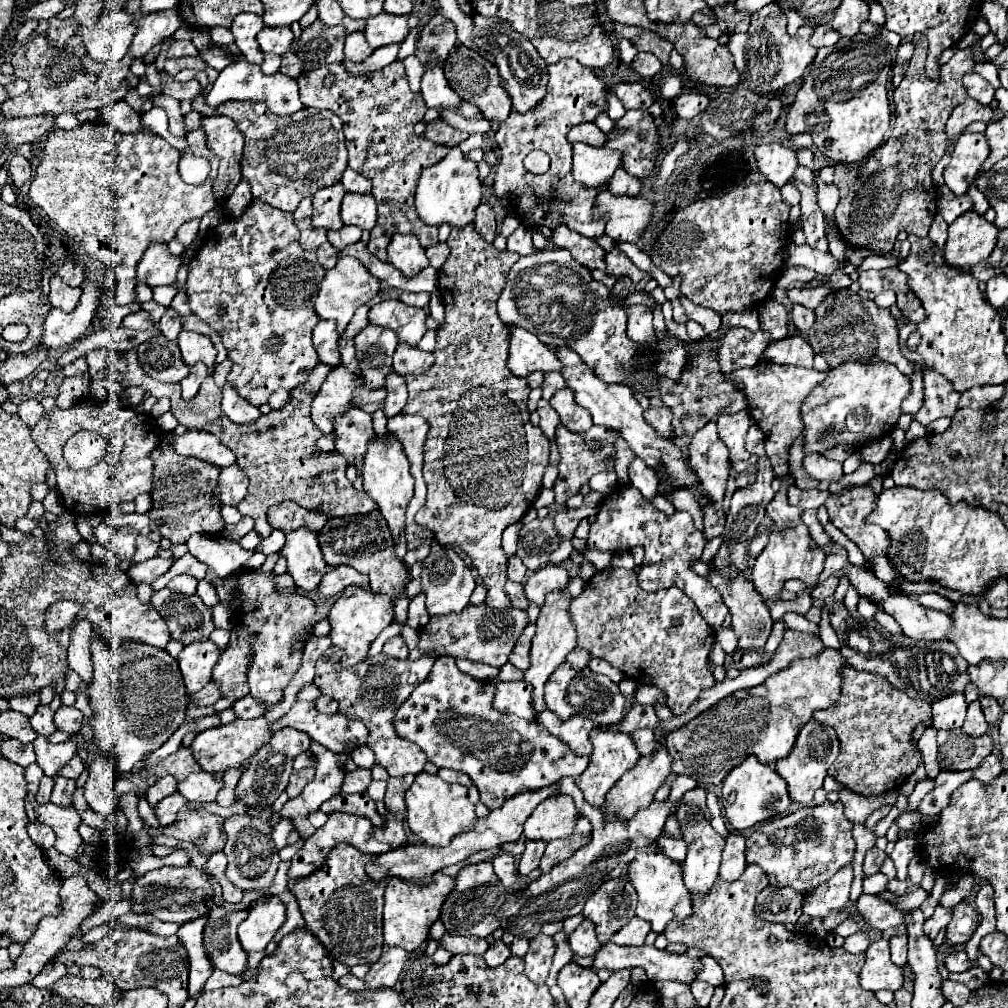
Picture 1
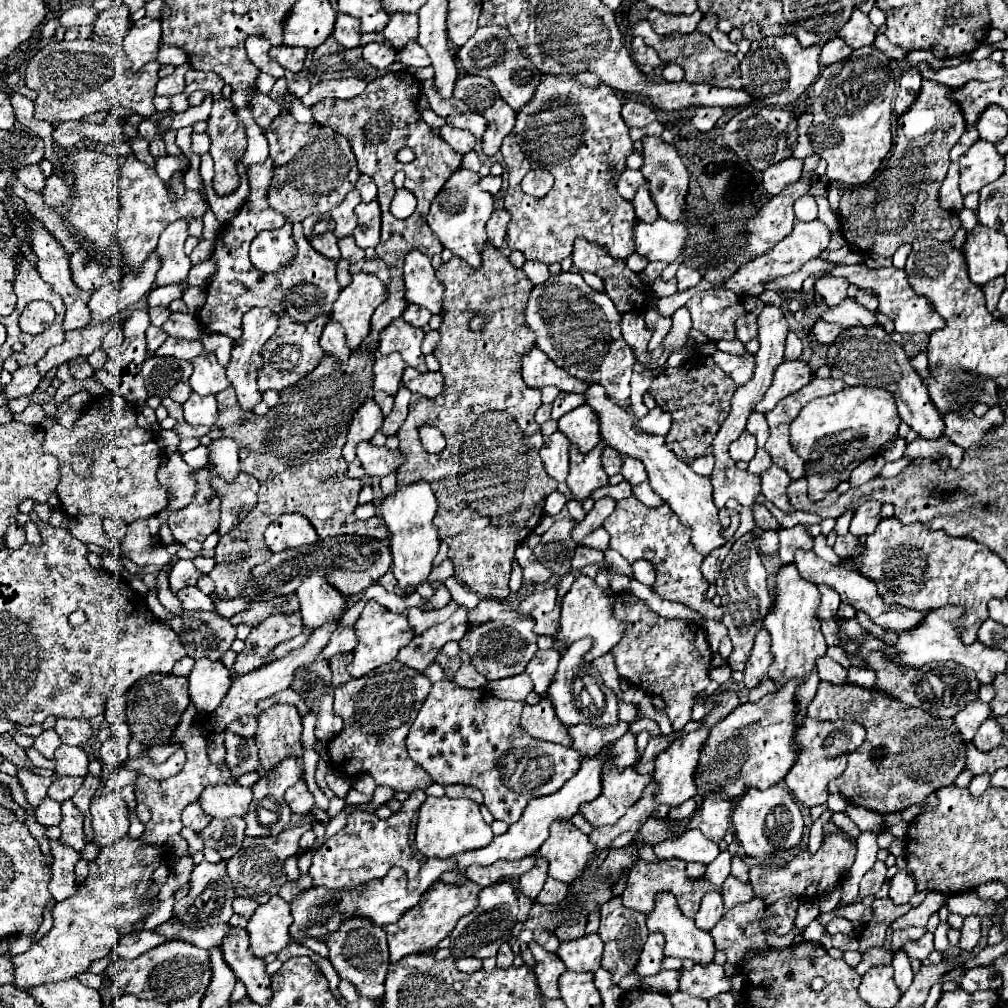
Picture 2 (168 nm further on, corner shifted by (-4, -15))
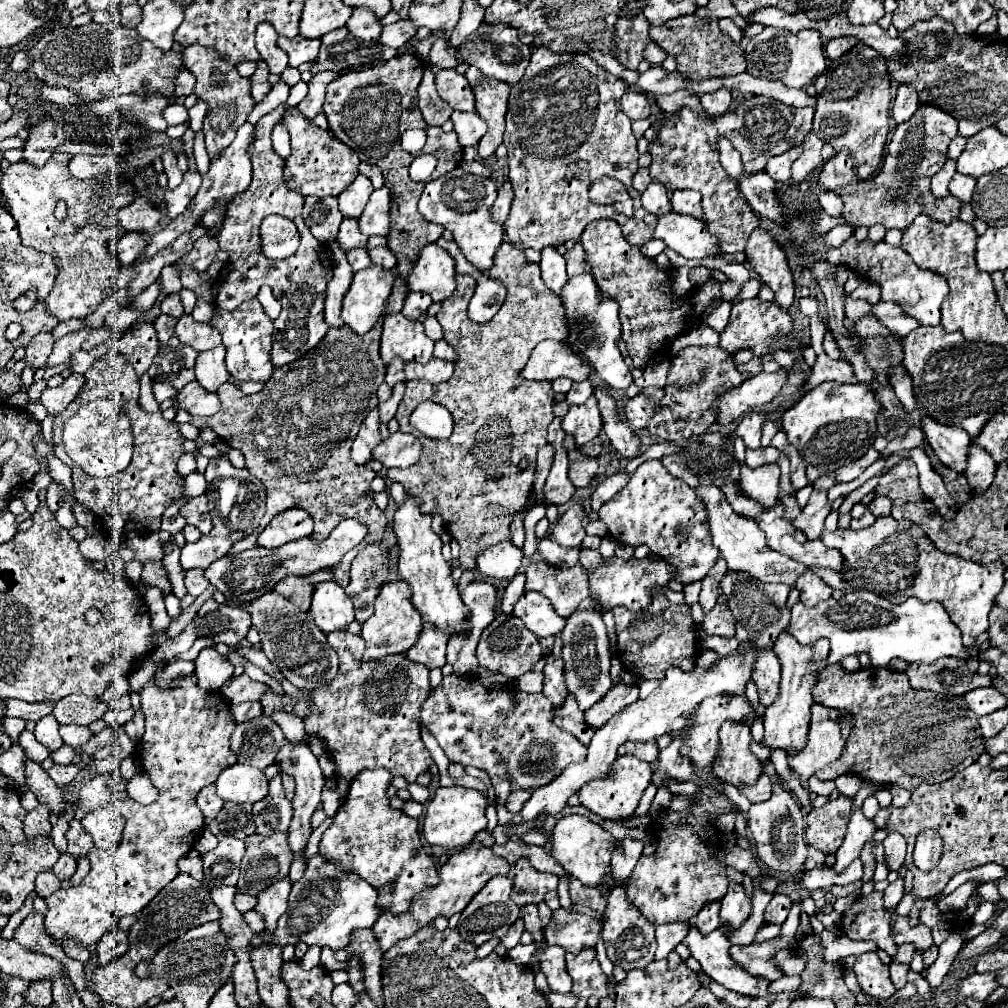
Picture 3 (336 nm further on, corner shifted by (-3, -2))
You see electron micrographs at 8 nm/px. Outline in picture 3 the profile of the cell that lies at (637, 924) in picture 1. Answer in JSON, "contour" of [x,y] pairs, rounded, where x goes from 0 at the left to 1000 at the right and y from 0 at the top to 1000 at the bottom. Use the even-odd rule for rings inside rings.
{"contour":[[[663,916],[663,918],[653,918],[651,920],[651,934],[653,934],[653,941],[651,941],[651,951],[661,951],[665,947],[665,943],[669,943],[669,939],[673,936],[679,934],[679,930],[683,928],[683,920],[685,916]]]}

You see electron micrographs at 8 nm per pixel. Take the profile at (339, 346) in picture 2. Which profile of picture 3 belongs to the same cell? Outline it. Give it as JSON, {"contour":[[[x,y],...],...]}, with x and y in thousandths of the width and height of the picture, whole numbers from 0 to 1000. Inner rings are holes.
{"contour":[[[331,239],[327,243],[329,249],[329,257],[331,257],[331,275],[325,281],[325,289],[323,289],[323,320],[327,324],[337,324],[339,316],[337,316],[337,309],[339,309],[339,297],[343,293],[343,289],[347,287],[351,269],[349,265],[343,261],[341,249],[337,249],[337,243]]]}

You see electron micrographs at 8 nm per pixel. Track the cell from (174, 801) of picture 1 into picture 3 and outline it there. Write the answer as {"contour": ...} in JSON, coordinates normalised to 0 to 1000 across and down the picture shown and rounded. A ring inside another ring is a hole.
{"contour":[[[214,779],[202,781],[202,783],[198,785],[194,797],[196,797],[196,801],[200,803],[202,811],[214,811],[216,805],[220,803],[220,799],[222,799],[222,795],[214,789]]]}

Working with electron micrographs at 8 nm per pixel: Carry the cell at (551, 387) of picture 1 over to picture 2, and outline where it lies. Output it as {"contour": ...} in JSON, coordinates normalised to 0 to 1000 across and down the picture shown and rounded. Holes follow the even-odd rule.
{"contour":[[[557,389],[553,393],[553,397],[549,399],[549,417],[555,417],[559,411],[566,409],[568,405],[572,405],[574,401],[578,401],[580,395],[578,391],[564,391],[564,389]]]}

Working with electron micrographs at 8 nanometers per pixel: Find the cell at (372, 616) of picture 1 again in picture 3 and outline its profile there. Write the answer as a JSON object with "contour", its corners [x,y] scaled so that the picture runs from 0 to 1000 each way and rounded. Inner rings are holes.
{"contour":[[[389,576],[377,582],[377,590],[373,592],[373,598],[371,598],[373,606],[359,620],[359,634],[363,636],[361,656],[379,654],[391,648],[403,648],[415,636],[419,626],[419,614],[417,614],[417,608],[411,604],[407,592],[409,592],[409,586],[401,576]]]}

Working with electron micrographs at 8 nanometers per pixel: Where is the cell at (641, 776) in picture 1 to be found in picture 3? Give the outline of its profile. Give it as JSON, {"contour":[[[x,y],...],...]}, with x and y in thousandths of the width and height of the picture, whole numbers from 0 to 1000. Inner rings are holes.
{"contour":[[[712,688],[712,689],[700,691],[698,697],[694,697],[694,705],[690,705],[690,709],[688,709],[688,713],[687,713],[687,719],[681,721],[683,733],[681,733],[679,741],[677,741],[677,747],[683,749],[688,759],[700,761],[700,759],[706,757],[706,753],[710,751],[710,745],[712,745],[712,739],[714,739],[714,733],[712,733],[714,719],[716,719],[718,715],[728,715],[728,717],[740,715],[744,709],[748,709],[748,701],[746,701],[746,697],[744,697],[744,693],[742,693],[740,689]]]}

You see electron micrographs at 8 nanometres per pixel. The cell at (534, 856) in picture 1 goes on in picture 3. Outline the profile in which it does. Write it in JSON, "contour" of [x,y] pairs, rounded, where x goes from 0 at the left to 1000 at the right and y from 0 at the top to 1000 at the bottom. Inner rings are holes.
{"contour":[[[514,852],[510,858],[510,884],[508,894],[516,900],[520,898],[534,898],[540,894],[540,888],[544,884],[550,884],[554,880],[554,870],[548,866],[536,866],[532,864],[524,852]]]}

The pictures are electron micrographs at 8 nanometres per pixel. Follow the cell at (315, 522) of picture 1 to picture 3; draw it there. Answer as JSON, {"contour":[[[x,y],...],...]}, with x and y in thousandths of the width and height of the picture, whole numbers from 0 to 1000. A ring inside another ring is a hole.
{"contour":[[[292,505],[292,507],[282,507],[274,511],[262,527],[256,529],[256,541],[258,543],[278,543],[286,537],[306,533],[310,529],[310,513],[304,507]]]}

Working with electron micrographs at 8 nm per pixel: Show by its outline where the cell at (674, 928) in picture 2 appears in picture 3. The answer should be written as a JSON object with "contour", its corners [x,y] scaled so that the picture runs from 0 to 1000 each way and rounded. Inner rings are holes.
{"contour":[[[687,918],[687,924],[683,924],[683,932],[679,932],[679,936],[685,939],[687,949],[696,957],[698,965],[700,965],[702,969],[706,969],[710,975],[714,975],[714,977],[718,977],[720,981],[730,983],[730,985],[734,985],[734,987],[756,989],[756,991],[762,991],[764,995],[770,993],[770,987],[764,987],[764,985],[762,985],[762,979],[764,979],[764,973],[762,973],[762,971],[754,971],[754,969],[750,969],[750,967],[744,967],[742,963],[738,963],[738,961],[724,949],[724,939],[726,939],[726,936],[724,936],[724,932],[722,932],[722,928],[720,928],[718,924],[710,922],[708,928],[700,928],[700,930],[698,930],[698,928],[694,928],[694,924],[690,924],[690,920]]]}

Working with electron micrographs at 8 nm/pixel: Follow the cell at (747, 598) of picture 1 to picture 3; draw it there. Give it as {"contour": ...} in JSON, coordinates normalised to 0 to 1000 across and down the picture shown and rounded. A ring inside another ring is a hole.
{"contour":[[[756,646],[750,654],[750,670],[748,678],[752,682],[754,697],[766,699],[772,693],[772,680],[774,680],[774,658],[768,646]]]}

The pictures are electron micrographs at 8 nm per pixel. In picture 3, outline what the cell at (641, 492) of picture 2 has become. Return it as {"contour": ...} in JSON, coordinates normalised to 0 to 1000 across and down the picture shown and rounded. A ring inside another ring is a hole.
{"contour":[[[609,469],[605,473],[601,473],[597,479],[593,479],[591,487],[587,489],[587,507],[593,507],[603,495],[607,495],[621,479],[623,479],[623,471],[621,469]]]}

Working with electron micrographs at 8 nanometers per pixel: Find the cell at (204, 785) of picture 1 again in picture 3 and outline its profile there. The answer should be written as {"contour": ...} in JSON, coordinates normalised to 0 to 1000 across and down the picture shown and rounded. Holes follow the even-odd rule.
{"contour":[[[234,757],[218,767],[214,787],[222,795],[254,797],[266,789],[266,773],[258,763]]]}

